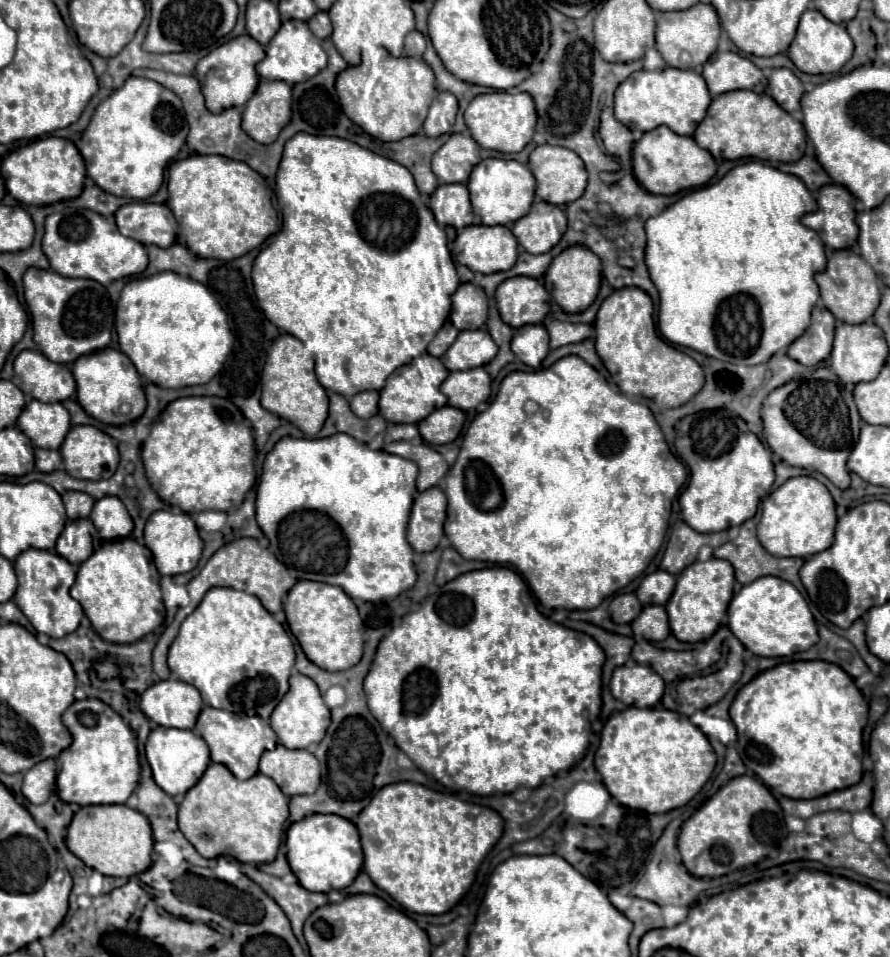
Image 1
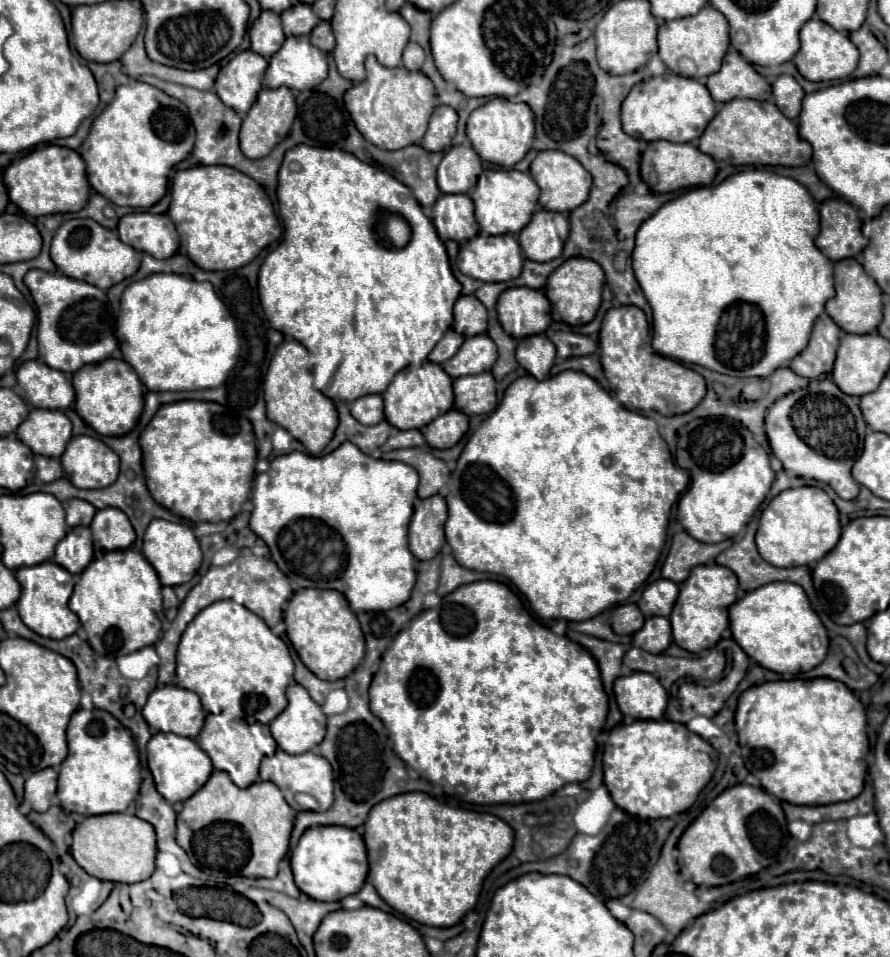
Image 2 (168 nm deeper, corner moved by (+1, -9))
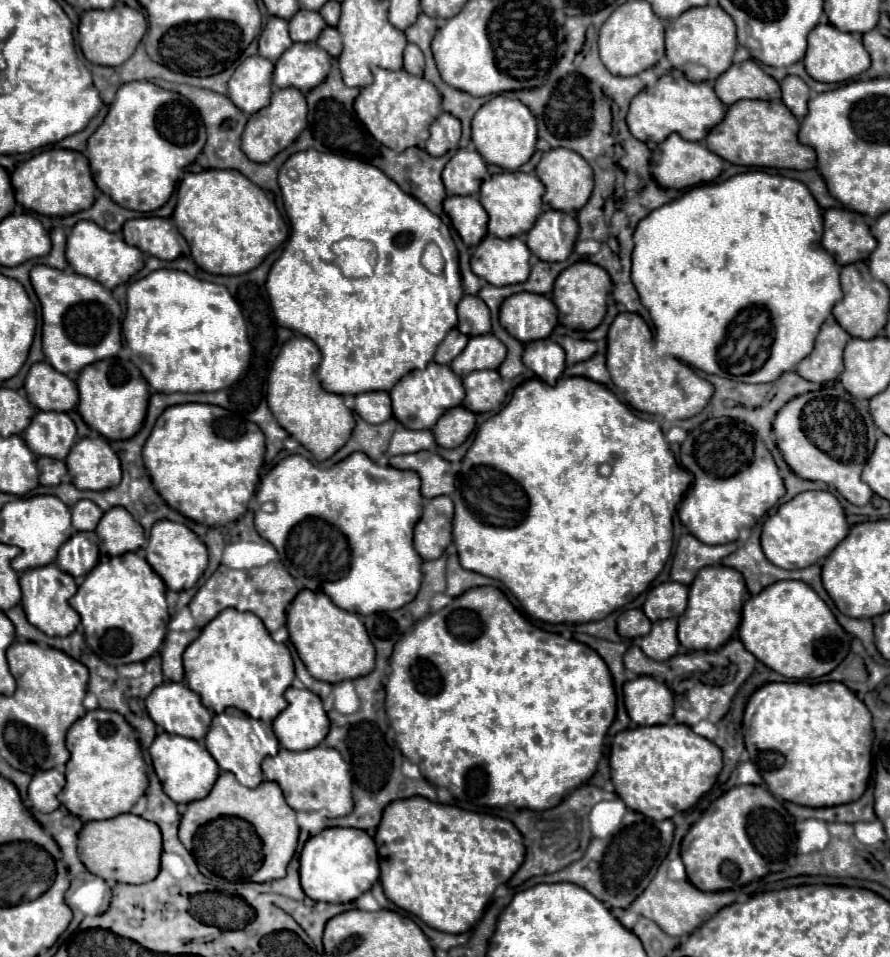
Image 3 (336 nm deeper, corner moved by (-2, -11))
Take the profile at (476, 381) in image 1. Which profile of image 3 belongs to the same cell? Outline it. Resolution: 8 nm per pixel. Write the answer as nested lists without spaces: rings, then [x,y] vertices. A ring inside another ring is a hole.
[[[496,370],[472,372],[464,380],[466,398],[464,408],[470,412],[498,412],[504,406],[506,392],[502,388],[502,378]]]

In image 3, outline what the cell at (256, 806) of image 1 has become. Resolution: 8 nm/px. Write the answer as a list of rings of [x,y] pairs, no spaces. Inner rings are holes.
[[[220,772],[212,792],[188,804],[188,810],[180,822],[180,842],[196,858],[196,862],[210,874],[216,874],[228,882],[268,882],[286,876],[286,866],[292,860],[298,844],[296,812],[286,804],[282,790],[276,782],[262,782],[256,788],[244,788],[232,772]]]

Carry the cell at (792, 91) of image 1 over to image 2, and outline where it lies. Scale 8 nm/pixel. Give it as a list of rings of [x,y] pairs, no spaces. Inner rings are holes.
[[[781,76],[773,82],[775,104],[791,120],[795,120],[799,116],[803,96],[805,96],[805,92],[793,76]]]

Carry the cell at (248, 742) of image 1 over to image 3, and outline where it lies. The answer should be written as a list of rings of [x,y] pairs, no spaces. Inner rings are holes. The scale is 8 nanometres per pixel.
[[[226,708],[220,714],[214,714],[210,728],[206,734],[206,750],[218,762],[220,770],[232,772],[236,780],[246,788],[256,788],[262,780],[262,760],[267,756],[275,756],[279,751],[279,742],[274,735],[272,722],[262,722],[250,718],[246,712],[238,708]]]

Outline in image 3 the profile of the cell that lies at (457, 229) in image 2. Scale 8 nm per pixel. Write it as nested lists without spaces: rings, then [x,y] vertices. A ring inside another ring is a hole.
[[[448,196],[444,212],[466,246],[476,246],[486,236],[488,214],[474,196]]]

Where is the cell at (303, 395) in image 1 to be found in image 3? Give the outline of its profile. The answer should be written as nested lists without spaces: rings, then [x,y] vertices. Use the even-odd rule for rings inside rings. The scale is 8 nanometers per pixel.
[[[306,336],[290,338],[274,360],[268,376],[268,408],[278,424],[298,440],[318,462],[328,460],[338,448],[346,444],[354,428],[352,412],[344,406],[340,394],[326,392],[318,386],[316,368],[320,364],[318,346]]]

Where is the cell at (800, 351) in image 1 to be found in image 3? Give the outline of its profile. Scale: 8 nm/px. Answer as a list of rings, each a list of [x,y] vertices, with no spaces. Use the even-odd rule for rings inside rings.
[[[828,318],[820,328],[812,354],[796,366],[796,372],[810,382],[836,380],[844,370],[842,350],[848,338],[848,332],[842,330],[842,326],[834,318]]]

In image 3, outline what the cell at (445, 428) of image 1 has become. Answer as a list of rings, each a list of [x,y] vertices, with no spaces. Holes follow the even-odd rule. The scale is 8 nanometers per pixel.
[[[464,406],[448,410],[434,426],[434,438],[442,448],[458,448],[474,430],[476,416]]]

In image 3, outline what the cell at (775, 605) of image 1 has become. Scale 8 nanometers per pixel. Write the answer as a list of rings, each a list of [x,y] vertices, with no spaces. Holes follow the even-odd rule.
[[[800,580],[770,584],[742,608],[740,640],[762,664],[794,680],[820,678],[832,672],[848,654],[850,634],[836,622],[826,602]]]

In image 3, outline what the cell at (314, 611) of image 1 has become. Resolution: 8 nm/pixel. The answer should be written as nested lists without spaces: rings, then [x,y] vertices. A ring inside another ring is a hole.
[[[298,592],[296,600],[292,600],[288,608],[286,626],[298,656],[304,660],[308,672],[312,672],[316,680],[336,684],[342,680],[360,678],[374,668],[374,644],[370,642],[360,616],[336,608],[336,604],[324,592]]]

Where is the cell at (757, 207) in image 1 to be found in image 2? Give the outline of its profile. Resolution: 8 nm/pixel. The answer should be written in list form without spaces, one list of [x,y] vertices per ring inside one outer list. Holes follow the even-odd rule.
[[[769,170],[737,172],[725,178],[717,186],[699,186],[663,204],[653,216],[649,216],[639,226],[637,236],[635,236],[635,250],[633,250],[633,272],[653,314],[652,347],[655,348],[655,352],[675,358],[685,364],[699,364],[709,370],[715,370],[727,376],[741,376],[741,378],[747,378],[747,376],[765,378],[773,374],[777,368],[781,368],[785,362],[793,360],[809,344],[809,334],[813,330],[815,318],[825,310],[825,302],[833,298],[835,294],[833,262],[829,262],[829,258],[825,258],[825,254],[817,250],[813,242],[817,234],[819,234],[819,212],[817,212],[815,200],[805,190],[805,186],[793,178],[779,176]]]

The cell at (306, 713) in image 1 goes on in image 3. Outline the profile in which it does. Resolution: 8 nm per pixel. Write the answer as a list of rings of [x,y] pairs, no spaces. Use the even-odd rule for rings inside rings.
[[[306,688],[286,690],[288,706],[274,720],[274,734],[286,750],[302,752],[316,748],[328,734],[330,722],[322,708],[322,700]]]

